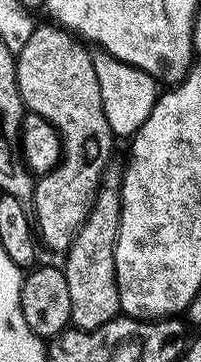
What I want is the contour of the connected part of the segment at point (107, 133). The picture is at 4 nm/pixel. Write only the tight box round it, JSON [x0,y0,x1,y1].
[16,26,116,253]

